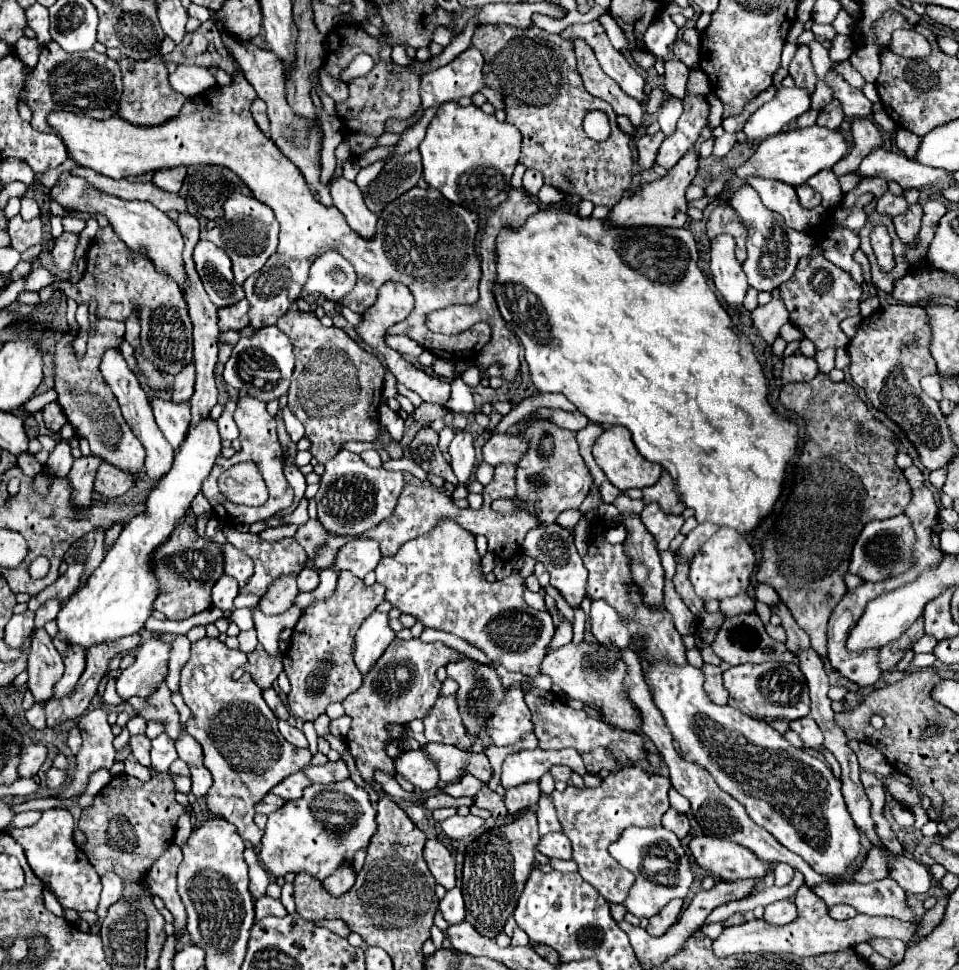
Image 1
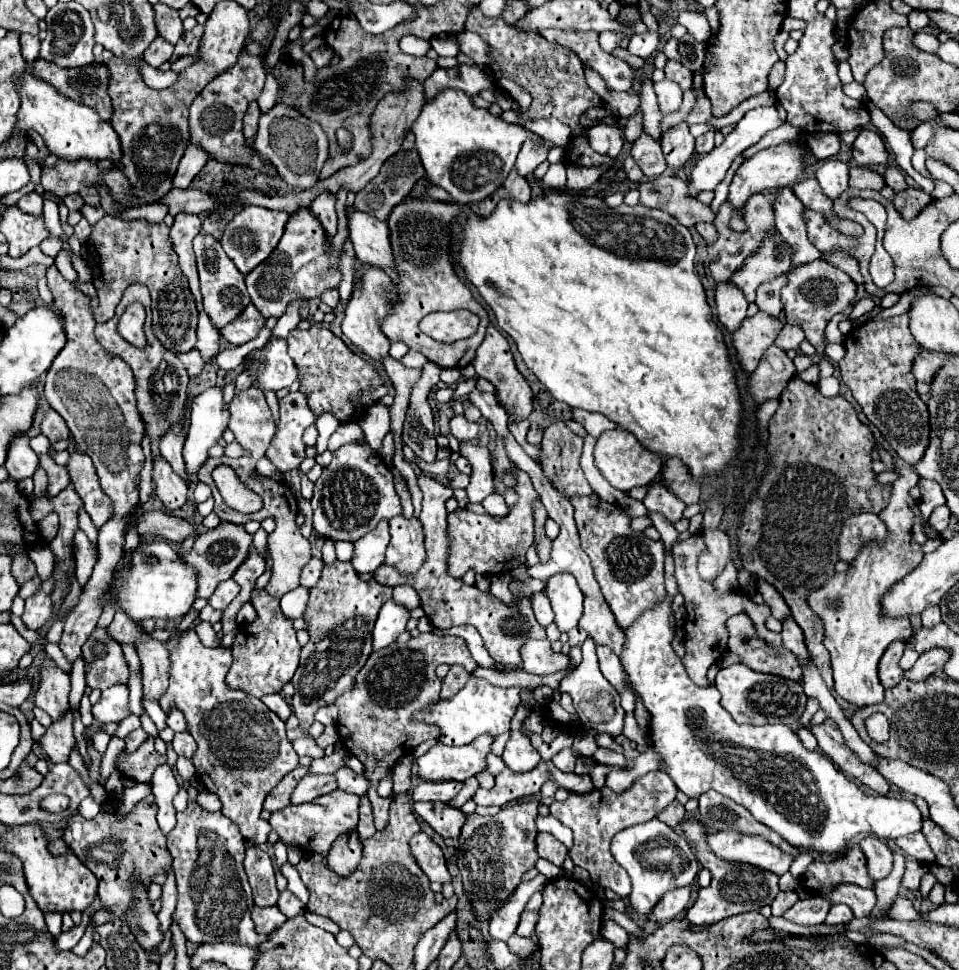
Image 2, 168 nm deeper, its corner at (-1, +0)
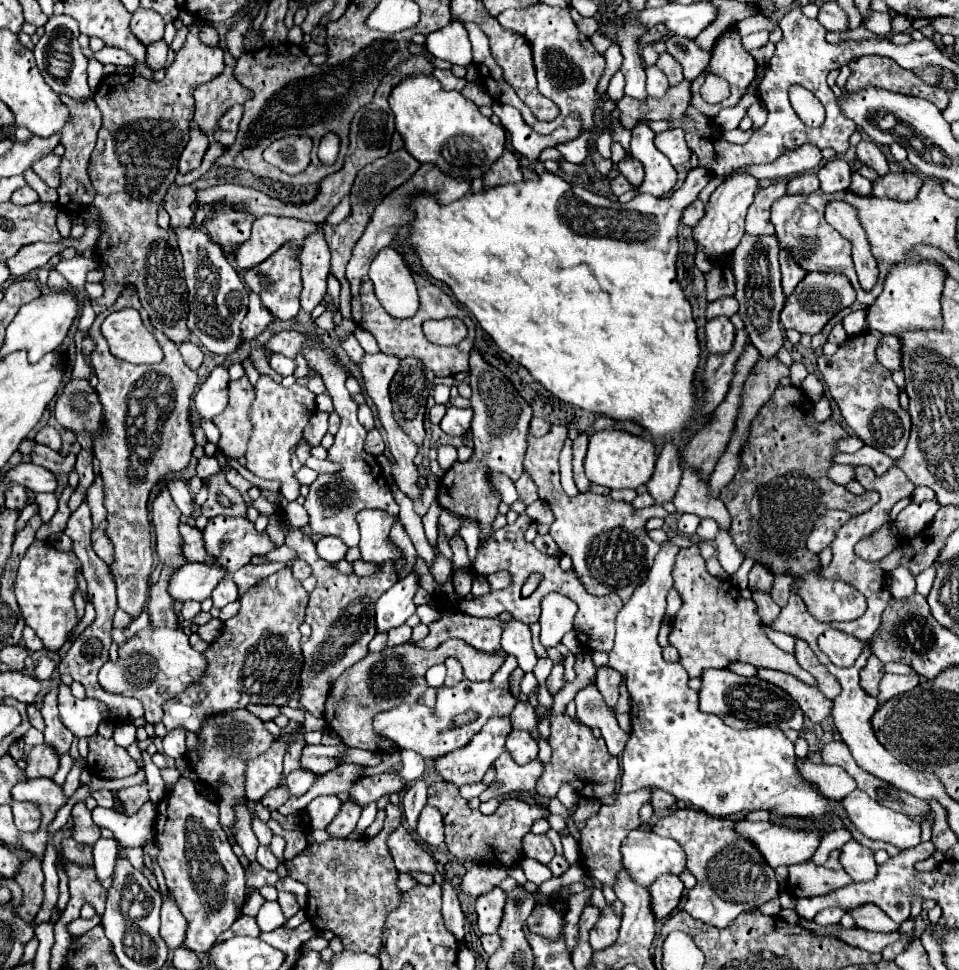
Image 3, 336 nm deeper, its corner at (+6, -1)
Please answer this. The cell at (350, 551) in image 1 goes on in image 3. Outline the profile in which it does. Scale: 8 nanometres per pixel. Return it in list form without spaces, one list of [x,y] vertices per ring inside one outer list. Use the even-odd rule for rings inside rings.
[[[366,510],[358,514],[358,526],[360,526],[360,558],[364,562],[388,562],[400,556],[400,552],[388,544],[388,534],[394,524],[394,516],[388,516],[380,510]]]

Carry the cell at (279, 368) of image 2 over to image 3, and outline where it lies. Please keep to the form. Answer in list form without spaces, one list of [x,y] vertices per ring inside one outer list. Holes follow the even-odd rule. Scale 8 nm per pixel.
[[[270,354],[270,366],[280,374],[280,376],[290,376],[296,370],[296,362],[292,358],[286,358],[282,354]]]

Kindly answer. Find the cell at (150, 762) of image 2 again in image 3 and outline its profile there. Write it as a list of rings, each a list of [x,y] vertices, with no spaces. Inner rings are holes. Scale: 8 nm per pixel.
[[[98,734],[90,736],[90,754],[86,760],[90,770],[100,778],[126,778],[140,770],[122,746]]]

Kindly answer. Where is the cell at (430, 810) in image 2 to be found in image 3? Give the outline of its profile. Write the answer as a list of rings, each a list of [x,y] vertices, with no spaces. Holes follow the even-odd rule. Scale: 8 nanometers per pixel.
[[[430,804],[424,806],[424,810],[420,812],[420,818],[418,818],[416,832],[426,844],[440,846],[444,842],[444,818],[442,818],[442,814]]]

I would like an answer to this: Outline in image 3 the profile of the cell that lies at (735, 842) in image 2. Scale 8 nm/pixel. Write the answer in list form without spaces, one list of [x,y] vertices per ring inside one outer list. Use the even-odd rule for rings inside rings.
[[[738,820],[734,832],[744,836],[762,854],[770,868],[806,862],[820,844],[818,832],[796,832],[772,822]]]

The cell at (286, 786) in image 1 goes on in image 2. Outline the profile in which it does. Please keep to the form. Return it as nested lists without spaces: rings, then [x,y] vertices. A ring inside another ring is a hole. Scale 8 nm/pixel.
[[[305,775],[299,785],[295,787],[293,795],[291,795],[291,803],[299,805],[299,803],[309,803],[321,795],[327,795],[331,791],[337,789],[335,777],[333,775]]]

